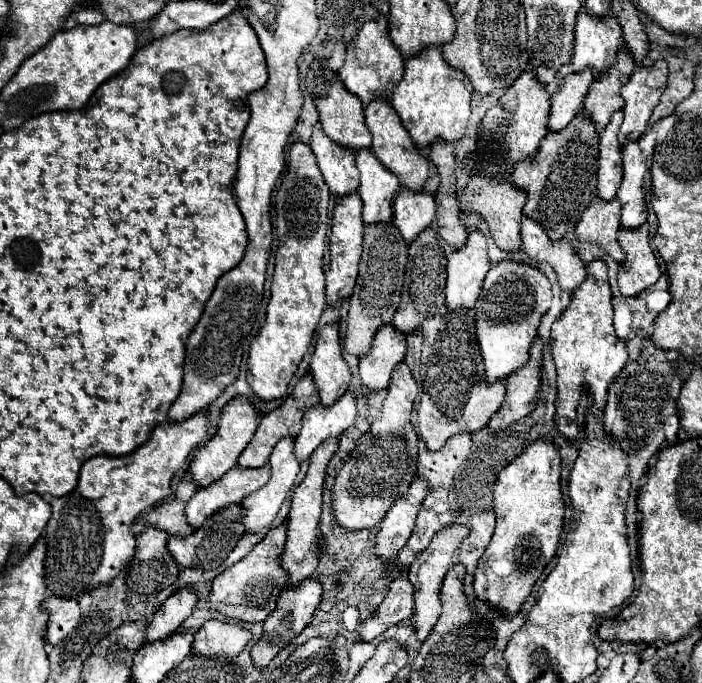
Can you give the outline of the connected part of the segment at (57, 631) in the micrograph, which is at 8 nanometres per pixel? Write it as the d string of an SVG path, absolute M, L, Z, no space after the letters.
M47 597L41 603L41 607L43 611L49 613L45 641L51 645L57 645L77 627L81 609L75 599L61 599L61 597Z

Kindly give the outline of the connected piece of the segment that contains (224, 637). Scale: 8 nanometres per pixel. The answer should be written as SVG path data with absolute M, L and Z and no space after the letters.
M207 621L195 635L191 653L201 655L239 655L247 643L251 641L251 633L241 629L239 625L229 625L221 621Z

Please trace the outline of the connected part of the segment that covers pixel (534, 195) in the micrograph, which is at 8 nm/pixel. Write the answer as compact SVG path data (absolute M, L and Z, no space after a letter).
M581 107L579 115L575 115L563 131L549 131L543 137L535 159L523 159L523 163L515 167L513 183L529 195L523 213L539 221L551 239L575 239L575 225L597 195L597 157L599 131L595 131L595 123L583 115Z

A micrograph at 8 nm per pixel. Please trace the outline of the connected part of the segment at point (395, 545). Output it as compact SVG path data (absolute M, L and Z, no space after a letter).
M415 477L407 493L393 503L393 507L387 511L385 519L381 521L381 529L377 533L377 549L375 553L387 561L395 559L399 549L407 543L407 539L413 533L417 511L421 509L423 499L429 495L429 485Z

